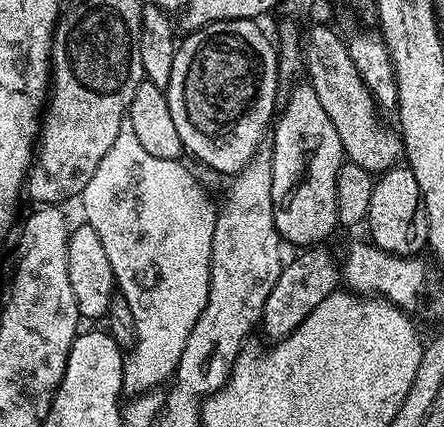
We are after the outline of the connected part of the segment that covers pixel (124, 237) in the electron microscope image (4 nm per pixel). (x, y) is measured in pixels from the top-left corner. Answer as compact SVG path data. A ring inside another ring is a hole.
M124 125L80 196L85 222L100 233L117 290L127 299L128 309L135 318L135 347L122 364L121 387L126 397L153 392L158 389L154 387L165 384L173 376L180 365L180 353L184 353L184 345L188 345L188 333L192 333L192 325L200 321L200 313L204 313L208 301L216 207L206 200L184 164L176 159L151 157L140 146L140 141L136 141L136 133Z

